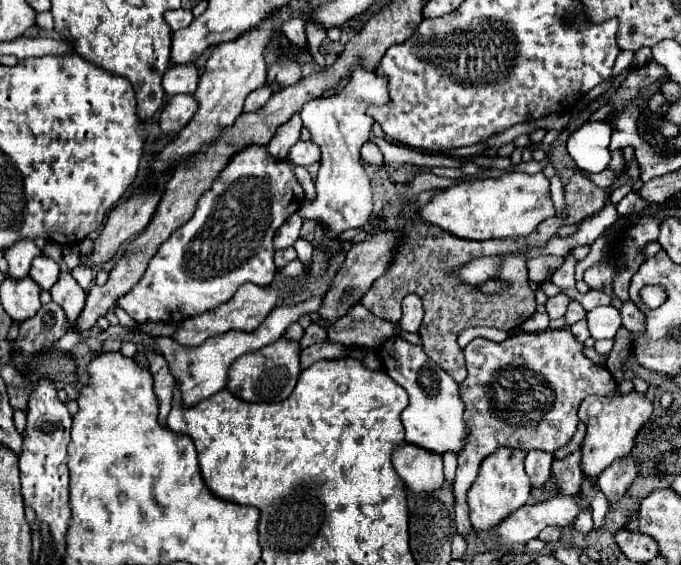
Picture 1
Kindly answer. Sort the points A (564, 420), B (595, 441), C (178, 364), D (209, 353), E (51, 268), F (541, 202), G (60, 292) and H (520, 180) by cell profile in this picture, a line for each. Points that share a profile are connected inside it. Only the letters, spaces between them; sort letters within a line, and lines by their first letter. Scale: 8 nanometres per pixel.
A
B
C D
E
F H
G

